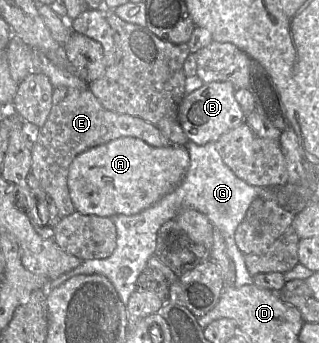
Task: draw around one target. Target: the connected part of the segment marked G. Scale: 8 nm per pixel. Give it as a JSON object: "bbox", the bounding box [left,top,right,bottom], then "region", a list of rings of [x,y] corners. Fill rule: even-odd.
{"bbox":[46,141,280,305],"region":[[[188,141],[186,148],[190,156],[189,167],[183,181],[175,190],[140,213],[134,215],[117,214],[110,217],[117,230],[117,246],[112,255],[105,259],[82,261],[73,270],[50,280],[46,292],[55,289],[77,275],[101,274],[112,282],[121,301],[127,305],[130,295],[136,290],[136,281],[139,275],[148,266],[149,258],[155,254],[157,233],[160,227],[165,222],[175,219],[184,208],[192,208],[204,214],[222,234],[226,243],[227,254],[235,267],[234,287],[240,288],[254,284],[254,278],[249,274],[246,267],[245,255],[237,247],[235,233],[255,199],[276,199],[276,191],[280,189],[251,186],[238,178],[223,162],[216,149],[215,142],[199,146]],[[123,268],[130,269],[126,278],[120,277],[120,271]]]}

